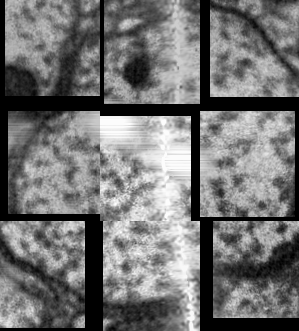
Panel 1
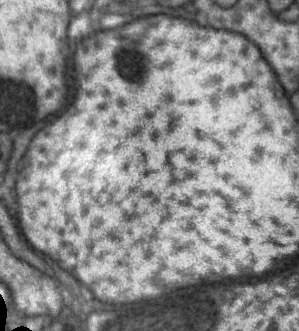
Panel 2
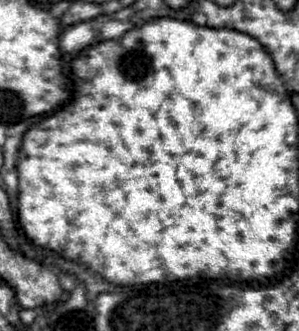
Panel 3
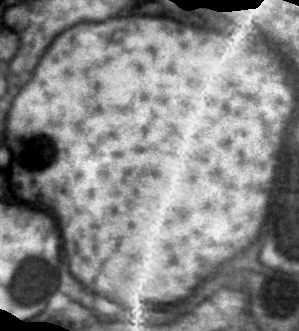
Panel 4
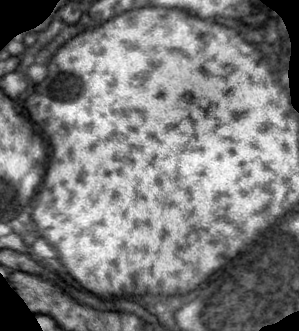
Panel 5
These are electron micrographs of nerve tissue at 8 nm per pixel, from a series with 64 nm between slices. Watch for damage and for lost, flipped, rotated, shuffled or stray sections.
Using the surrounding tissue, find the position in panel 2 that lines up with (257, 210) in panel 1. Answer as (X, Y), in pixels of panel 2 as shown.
(271, 225)

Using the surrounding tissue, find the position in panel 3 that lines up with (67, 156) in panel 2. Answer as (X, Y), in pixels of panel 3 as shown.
(67, 152)

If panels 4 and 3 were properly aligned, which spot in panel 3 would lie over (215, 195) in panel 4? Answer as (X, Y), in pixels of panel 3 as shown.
(144, 233)

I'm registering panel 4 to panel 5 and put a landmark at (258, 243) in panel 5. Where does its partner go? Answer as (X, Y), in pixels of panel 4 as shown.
(278, 166)

